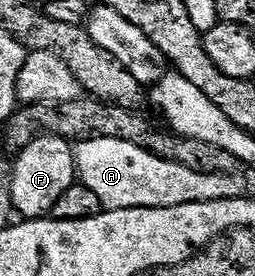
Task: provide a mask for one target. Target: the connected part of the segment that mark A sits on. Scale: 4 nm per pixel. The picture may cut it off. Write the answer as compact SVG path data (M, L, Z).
M115 138L82 140L76 145L75 155L80 183L85 184L87 190L93 191L99 197L102 209L110 212L232 200L239 192L236 175L199 174L195 170L187 170L187 166L155 158L155 154L139 150L139 146L131 146L131 142L119 142Z

